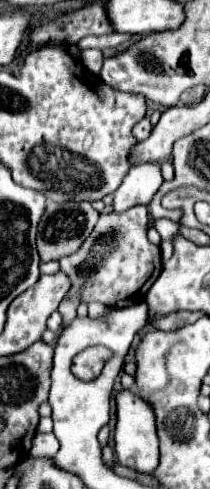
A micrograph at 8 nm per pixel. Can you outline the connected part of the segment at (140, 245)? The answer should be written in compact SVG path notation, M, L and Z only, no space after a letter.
M137 205L123 213L101 213L97 225L99 227L93 229L93 233L73 255L59 259L61 271L71 281L67 297L79 293L81 303L87 305L93 301L101 301L103 305L115 309L129 307L143 299L143 295L149 291L149 279L153 283L161 273L161 249L147 239L147 207Z

